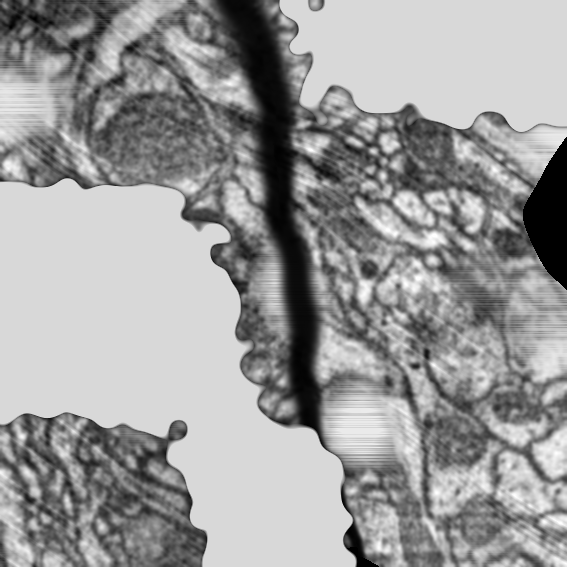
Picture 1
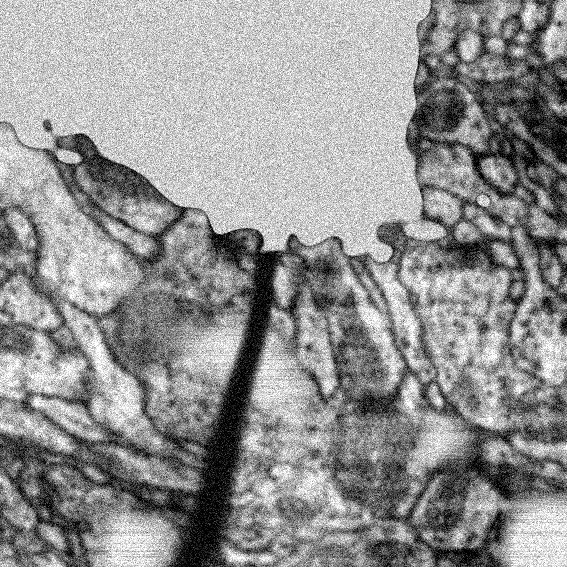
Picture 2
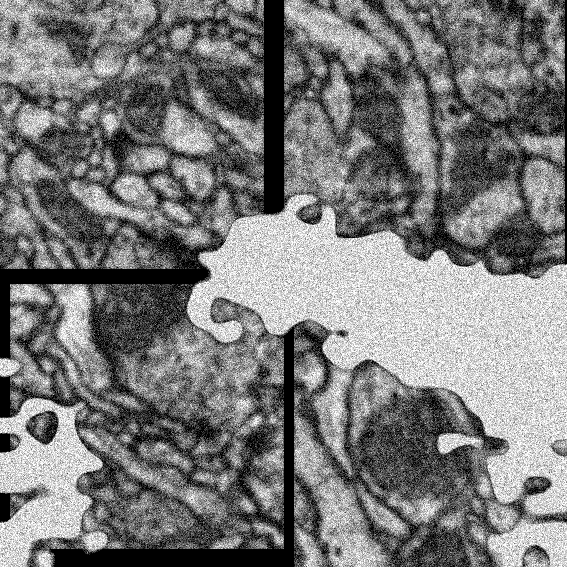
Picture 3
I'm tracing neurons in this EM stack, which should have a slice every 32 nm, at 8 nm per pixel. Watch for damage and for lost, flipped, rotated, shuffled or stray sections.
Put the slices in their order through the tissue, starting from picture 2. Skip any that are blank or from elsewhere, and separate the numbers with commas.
2, 3, 1

